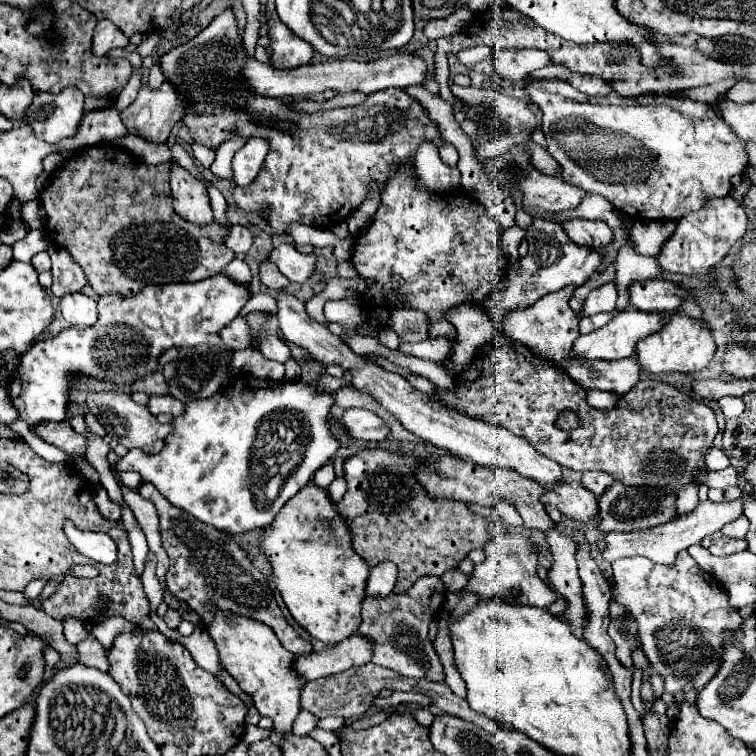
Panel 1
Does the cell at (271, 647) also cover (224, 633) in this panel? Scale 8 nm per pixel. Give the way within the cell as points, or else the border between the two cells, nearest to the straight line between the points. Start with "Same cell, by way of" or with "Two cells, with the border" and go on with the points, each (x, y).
Same cell, by way of (234, 645)

